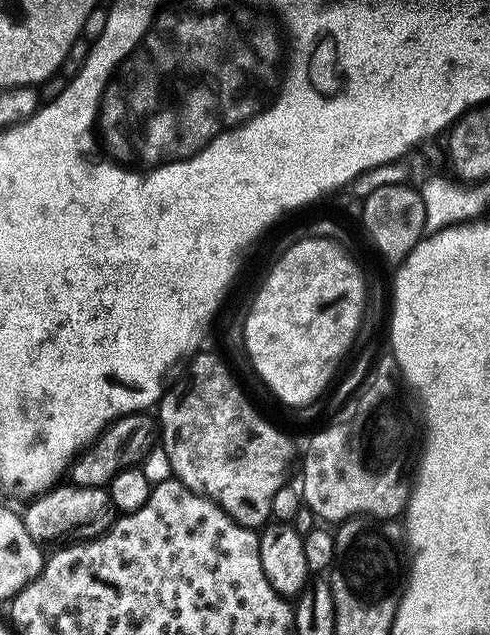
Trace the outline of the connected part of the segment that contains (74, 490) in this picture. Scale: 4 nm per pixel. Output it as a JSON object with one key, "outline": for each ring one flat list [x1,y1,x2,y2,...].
{"outline":[[58,484,37,495,26,506,29,507,23,510,21,519,31,540,35,540,42,548,60,548,66,544,89,542,100,534,106,534,119,517,108,489,99,486]]}

